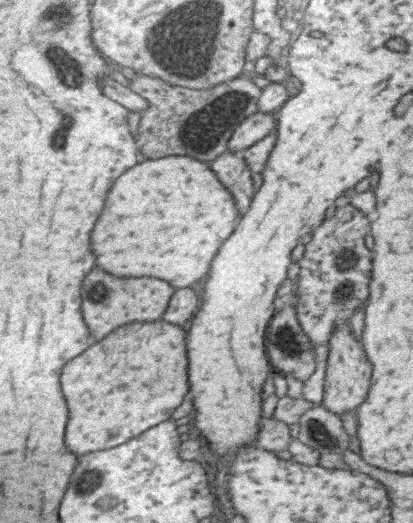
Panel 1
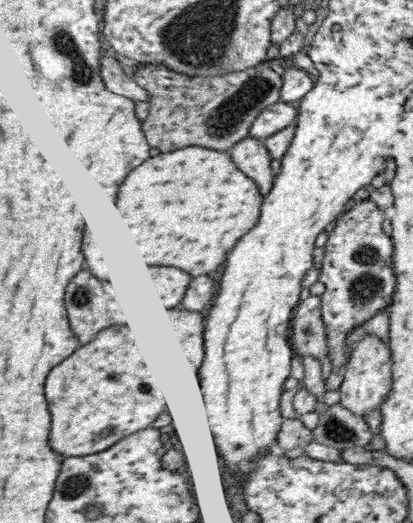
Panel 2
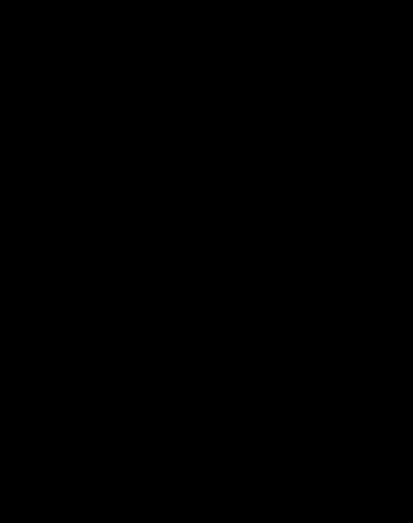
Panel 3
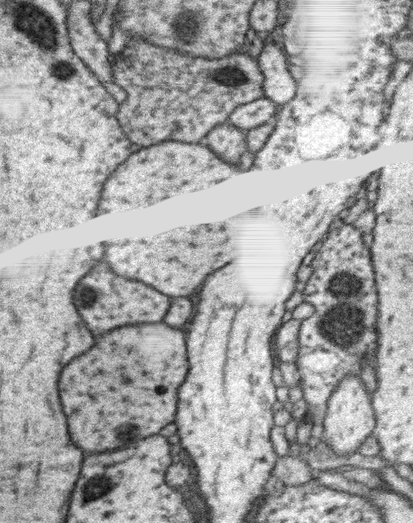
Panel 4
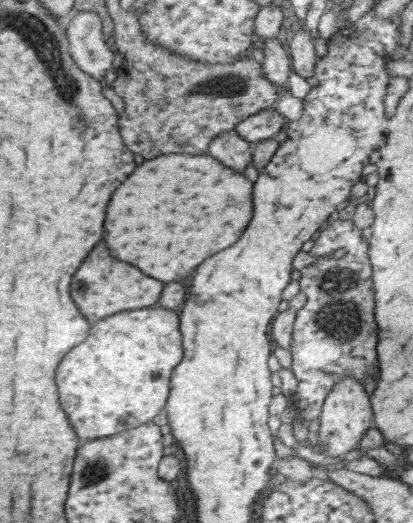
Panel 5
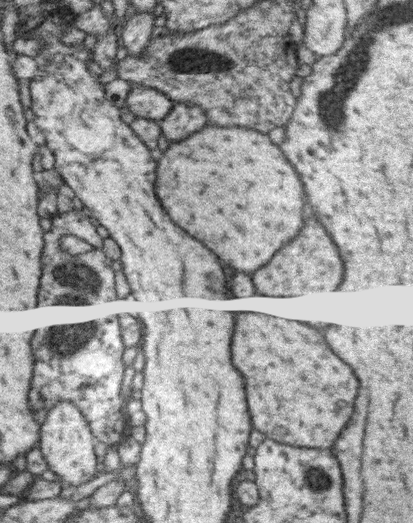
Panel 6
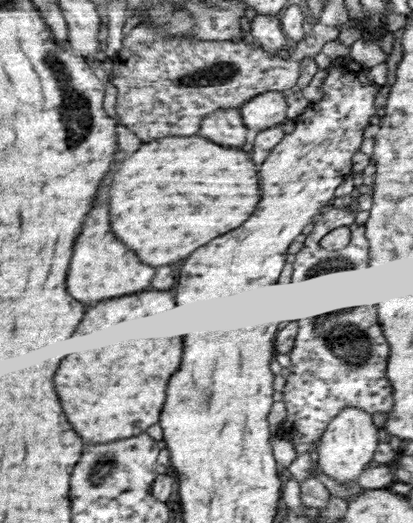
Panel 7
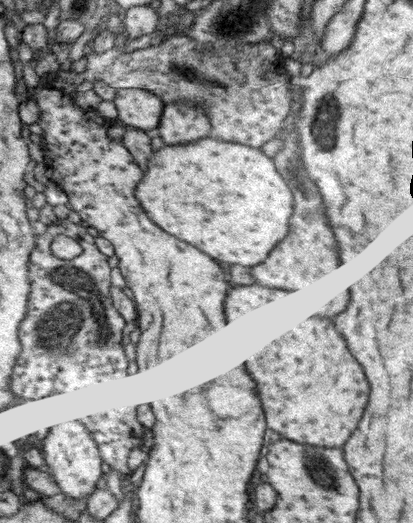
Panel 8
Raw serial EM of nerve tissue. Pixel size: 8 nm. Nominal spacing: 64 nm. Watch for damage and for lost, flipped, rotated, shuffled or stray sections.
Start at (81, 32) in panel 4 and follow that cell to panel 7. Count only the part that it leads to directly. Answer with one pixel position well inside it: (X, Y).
(79, 14)

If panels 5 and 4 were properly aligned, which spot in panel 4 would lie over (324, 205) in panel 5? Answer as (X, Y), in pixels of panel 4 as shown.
(327, 215)

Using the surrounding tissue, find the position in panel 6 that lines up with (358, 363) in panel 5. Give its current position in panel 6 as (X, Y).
(54, 376)

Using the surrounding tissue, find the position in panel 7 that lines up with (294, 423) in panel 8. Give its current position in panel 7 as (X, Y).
(129, 416)

